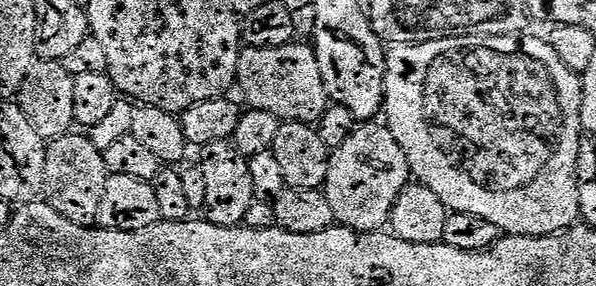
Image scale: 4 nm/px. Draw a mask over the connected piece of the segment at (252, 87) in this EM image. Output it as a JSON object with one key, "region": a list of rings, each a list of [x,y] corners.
{"region":[[[295,40],[282,47],[254,47],[247,45],[238,61],[237,85],[242,85],[242,94],[246,97],[245,105],[250,108],[270,112],[282,122],[309,122],[318,124],[325,116],[327,107],[331,105],[326,95],[324,76],[320,76],[320,64],[314,55],[313,45],[306,46],[302,40]]]}

